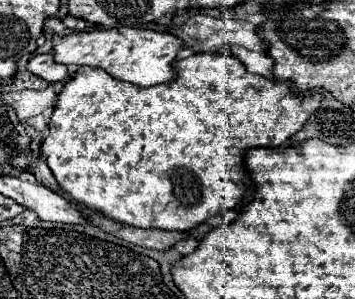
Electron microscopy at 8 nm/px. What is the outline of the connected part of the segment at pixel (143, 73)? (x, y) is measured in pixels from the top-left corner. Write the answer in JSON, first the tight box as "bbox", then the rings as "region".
{"bbox":[52,26,182,86],"region":[[[120,26],[120,28],[106,28],[106,30],[92,30],[92,32],[72,32],[68,36],[52,36],[54,46],[54,60],[58,64],[78,64],[78,66],[90,66],[90,68],[102,68],[112,78],[132,82],[136,86],[154,86],[162,84],[174,78],[174,60],[178,50],[182,48],[182,42],[168,34],[168,32],[156,32],[148,28],[132,28],[132,26]]]}

